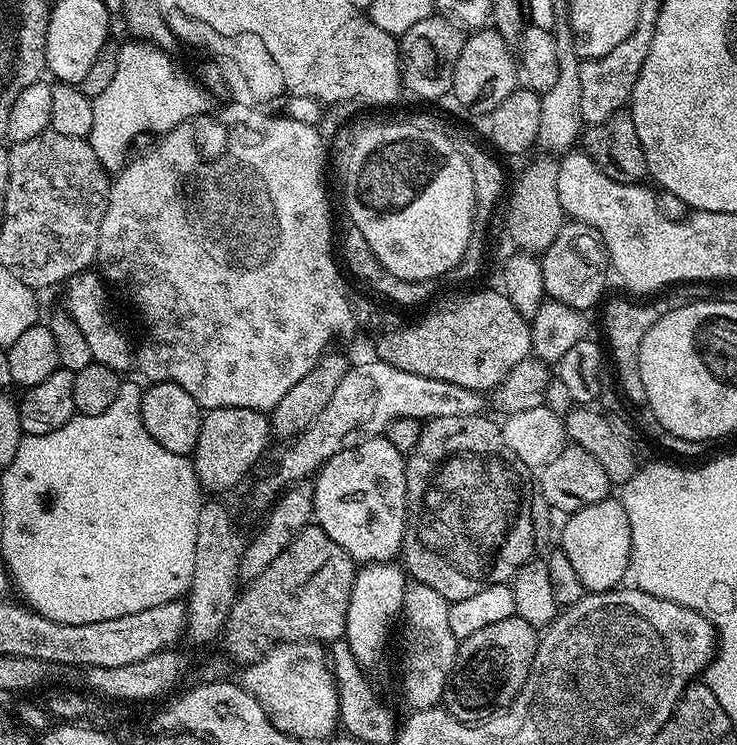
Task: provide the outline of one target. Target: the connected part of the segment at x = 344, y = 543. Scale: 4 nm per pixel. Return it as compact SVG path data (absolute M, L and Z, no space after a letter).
M375 436L372 440L362 442L356 448L347 448L338 454L334 454L334 458L330 458L320 471L314 476L313 490L313 510L314 520L319 528L326 534L330 534L330 538L334 538L334 542L338 542L338 546L342 546L342 550L346 550L346 554L350 554L353 560L357 562L367 562L368 564L382 564L392 562L401 555L404 547L404 526L408 515L408 503L406 502L406 463L405 453L394 450L394 446L390 446L390 442L384 436Z

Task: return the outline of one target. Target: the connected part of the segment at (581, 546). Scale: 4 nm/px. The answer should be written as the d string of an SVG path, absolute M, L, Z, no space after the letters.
M609 498L602 502L594 502L594 506L586 506L582 510L571 513L567 517L564 529L560 532L559 551L570 558L578 578L582 578L582 586L588 592L608 592L611 588L621 587L620 580L629 575L632 563L632 543L630 542L630 518L626 518L626 510L619 499Z

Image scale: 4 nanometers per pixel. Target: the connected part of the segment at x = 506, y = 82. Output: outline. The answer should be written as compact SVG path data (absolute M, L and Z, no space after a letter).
M485 26L471 34L465 35L462 52L458 57L458 62L454 65L453 82L451 95L456 95L456 100L468 112L473 112L476 116L487 117L491 114L500 102L507 95L511 94L518 87L518 60L514 55L514 48L509 41L502 38L502 34L497 32L495 27Z

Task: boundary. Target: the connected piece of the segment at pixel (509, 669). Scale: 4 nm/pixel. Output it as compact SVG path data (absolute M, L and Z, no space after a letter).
M518 615L496 622L494 626L486 626L485 629L478 630L478 634L459 641L456 661L444 691L444 709L455 720L476 722L489 710L507 706L528 681L537 643L537 629Z

